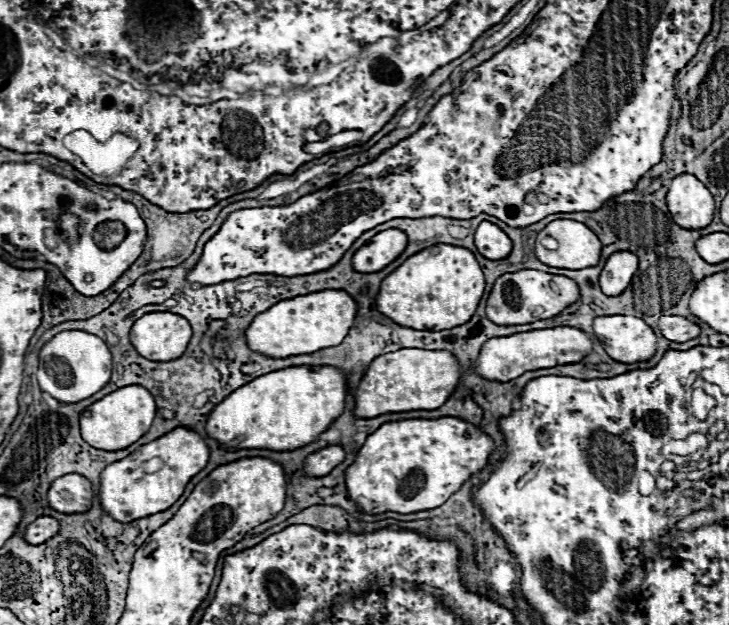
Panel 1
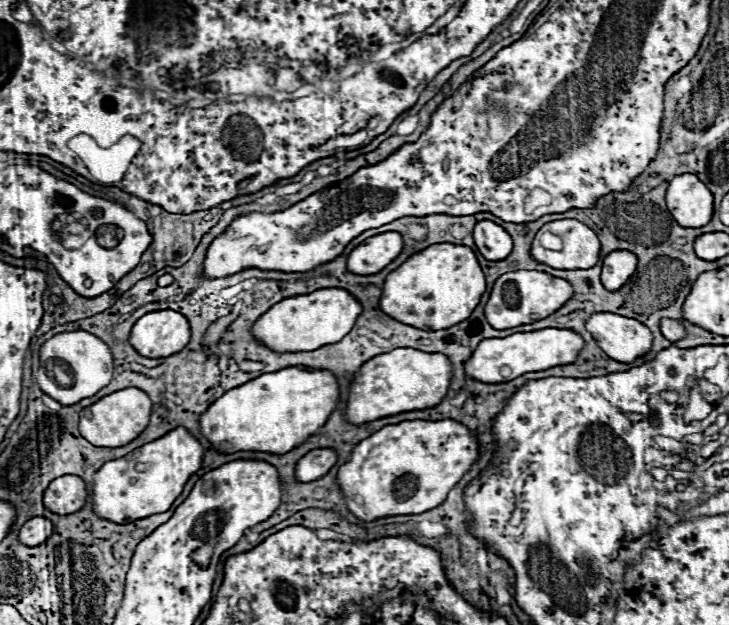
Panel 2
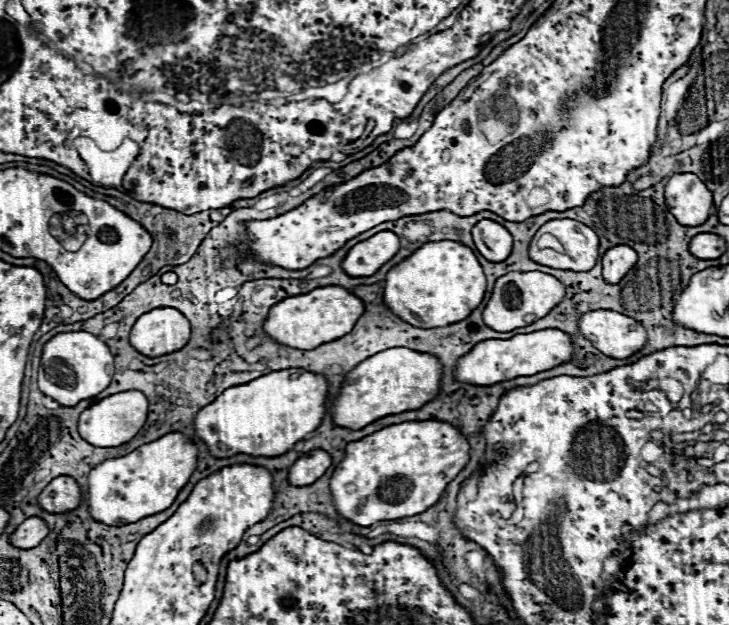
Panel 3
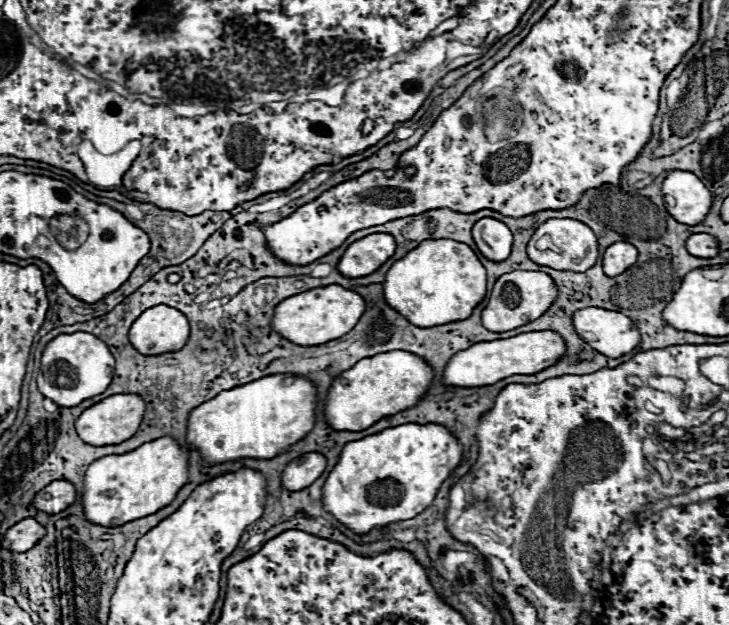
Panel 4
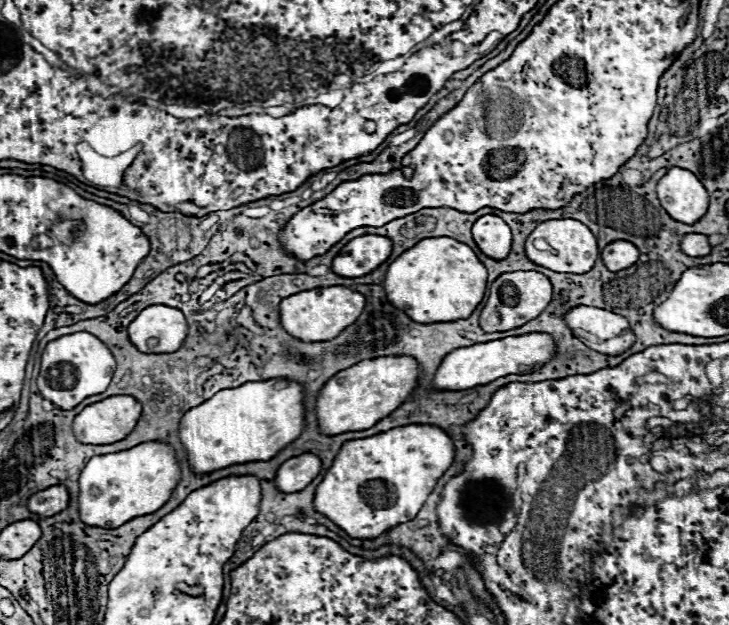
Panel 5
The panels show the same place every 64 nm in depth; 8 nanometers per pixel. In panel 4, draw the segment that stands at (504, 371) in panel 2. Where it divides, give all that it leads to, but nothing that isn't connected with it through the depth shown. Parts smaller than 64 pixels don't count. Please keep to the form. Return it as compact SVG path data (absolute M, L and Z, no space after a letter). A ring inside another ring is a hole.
M552 330L526 332L526 334L518 334L518 336L504 338L504 340L478 342L466 350L454 354L452 360L448 362L442 378L444 378L444 384L450 384L450 386L464 386L464 388L490 386L508 376L542 372L544 368L550 368L552 364L556 364L556 360L560 360L560 356L564 356L564 352L566 352L564 338Z

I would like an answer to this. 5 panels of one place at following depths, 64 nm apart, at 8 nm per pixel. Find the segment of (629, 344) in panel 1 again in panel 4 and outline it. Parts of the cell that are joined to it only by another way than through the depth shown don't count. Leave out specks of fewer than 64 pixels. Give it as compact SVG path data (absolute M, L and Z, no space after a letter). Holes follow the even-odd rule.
M584 308L572 320L578 336L608 358L620 358L642 342L636 324L614 310Z

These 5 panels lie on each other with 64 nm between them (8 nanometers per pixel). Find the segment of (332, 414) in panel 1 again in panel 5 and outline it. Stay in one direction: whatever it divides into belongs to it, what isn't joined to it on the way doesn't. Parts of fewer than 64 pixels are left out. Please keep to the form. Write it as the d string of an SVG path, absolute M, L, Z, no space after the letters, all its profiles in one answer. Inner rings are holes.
M272 378L272 380L248 382L248 384L238 386L238 388L220 390L216 396L212 396L204 404L200 404L196 408L190 408L182 416L182 422L180 422L180 442L184 444L184 448L188 452L188 464L190 464L190 468L194 472L212 472L212 470L220 470L220 468L226 468L226 466L232 466L232 464L244 464L244 462L252 462L252 460L270 460L272 456L276 456L276 452L280 452L280 448L284 448L286 444L290 444L292 440L296 440L296 436L302 434L302 430L304 430L304 416L306 416L306 406L304 406L302 400L304 400L304 388L300 384L290 382L290 380L284 380L284 378Z

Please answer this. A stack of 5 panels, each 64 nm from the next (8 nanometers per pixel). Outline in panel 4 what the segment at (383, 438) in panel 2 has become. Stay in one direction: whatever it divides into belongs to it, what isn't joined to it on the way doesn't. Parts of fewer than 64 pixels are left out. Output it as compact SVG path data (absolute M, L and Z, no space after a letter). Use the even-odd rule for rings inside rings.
M414 422L348 442L324 484L324 510L356 534L414 518L432 504L442 482L460 466L462 450L462 444L458 444L448 428Z

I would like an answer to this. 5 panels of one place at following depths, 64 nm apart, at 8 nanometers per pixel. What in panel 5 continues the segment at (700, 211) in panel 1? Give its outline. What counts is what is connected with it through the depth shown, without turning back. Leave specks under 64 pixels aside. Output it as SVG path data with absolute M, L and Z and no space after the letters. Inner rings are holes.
M670 168L658 182L658 198L666 212L684 224L694 224L708 210L708 192L702 182L684 168Z

